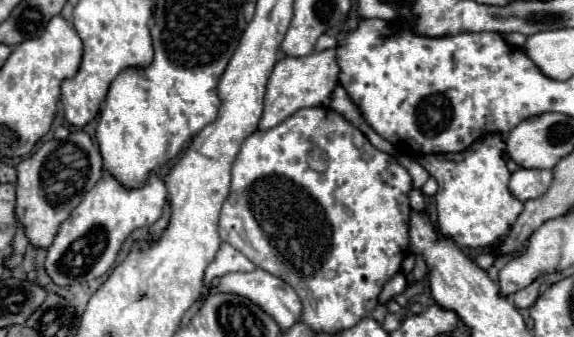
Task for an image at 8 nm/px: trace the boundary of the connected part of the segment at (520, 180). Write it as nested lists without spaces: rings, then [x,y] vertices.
[[[517,169],[511,175],[509,191],[519,201],[529,201],[541,197],[553,181],[553,173],[549,169]]]

